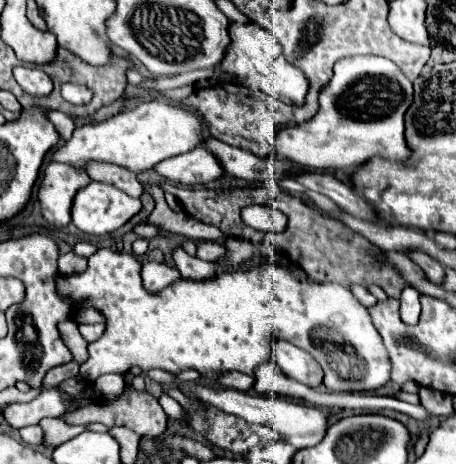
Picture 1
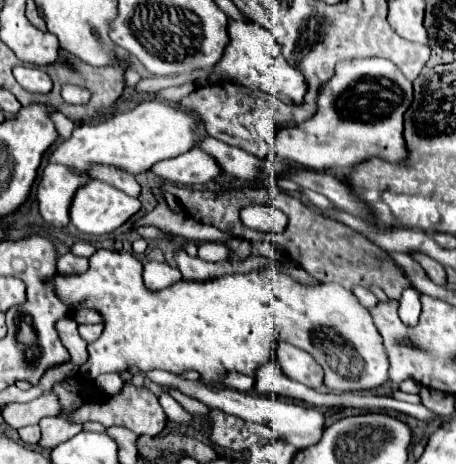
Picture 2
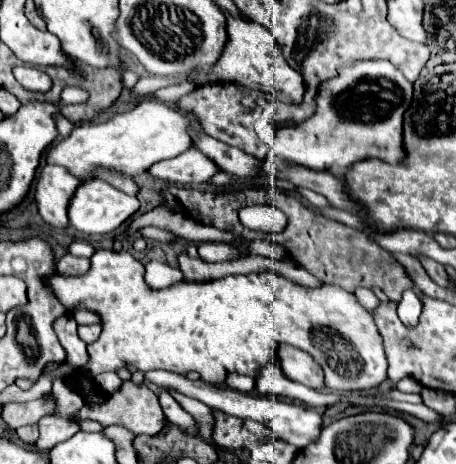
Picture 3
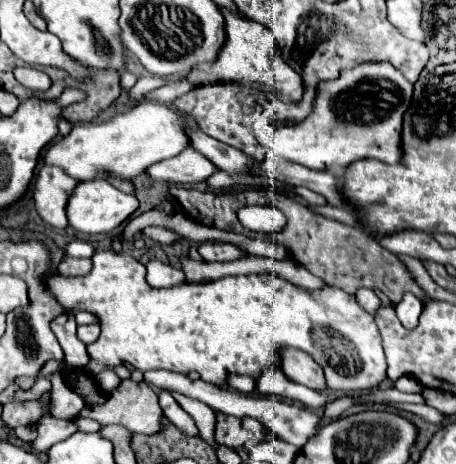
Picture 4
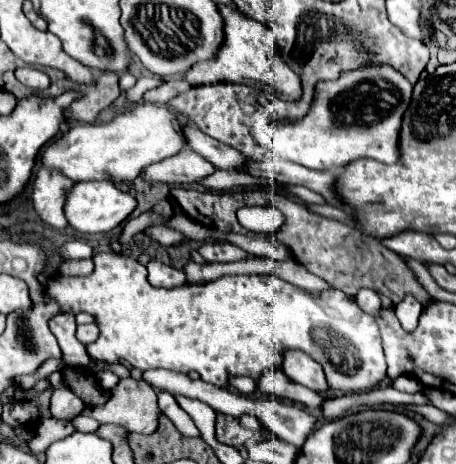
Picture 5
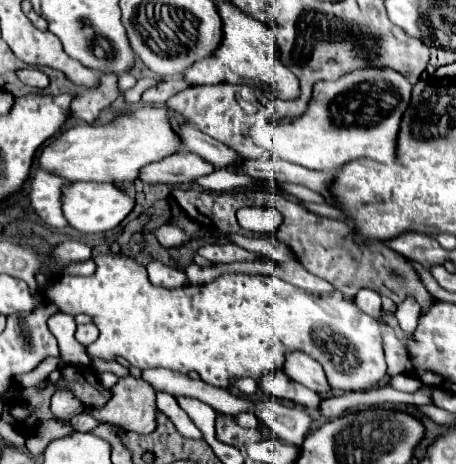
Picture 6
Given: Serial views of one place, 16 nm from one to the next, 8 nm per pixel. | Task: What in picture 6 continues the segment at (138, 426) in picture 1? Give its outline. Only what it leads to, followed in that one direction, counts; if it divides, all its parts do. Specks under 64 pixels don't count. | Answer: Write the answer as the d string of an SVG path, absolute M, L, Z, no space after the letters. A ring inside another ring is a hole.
M126 376L112 388L112 398L106 406L98 410L86 408L84 412L100 420L100 424L116 424L130 432L150 434L156 430L156 392L144 380Z

